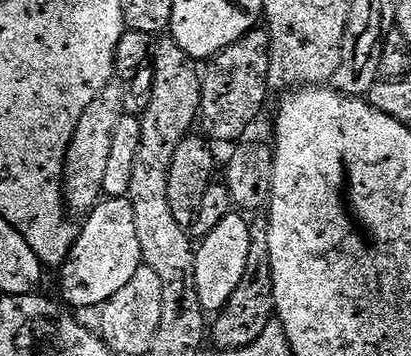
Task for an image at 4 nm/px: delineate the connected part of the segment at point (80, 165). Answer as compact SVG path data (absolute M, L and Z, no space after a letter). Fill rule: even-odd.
M113 82L106 85L94 98L94 102L90 102L90 106L82 114L72 135L72 141L64 159L64 198L67 211L77 212L80 218L87 217L105 195L103 179L106 176L106 166L109 165L114 132L119 120L126 115L123 91L125 92L125 89L119 83Z

